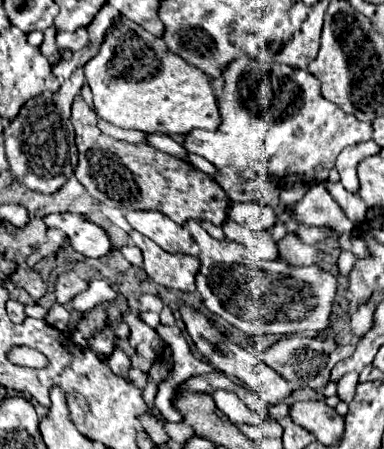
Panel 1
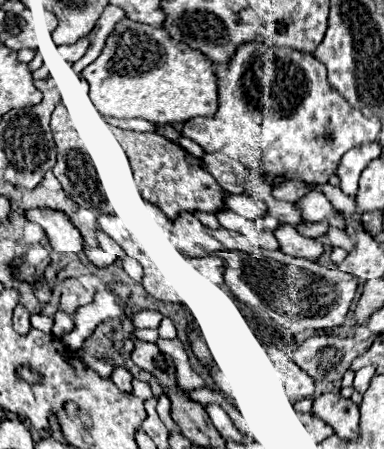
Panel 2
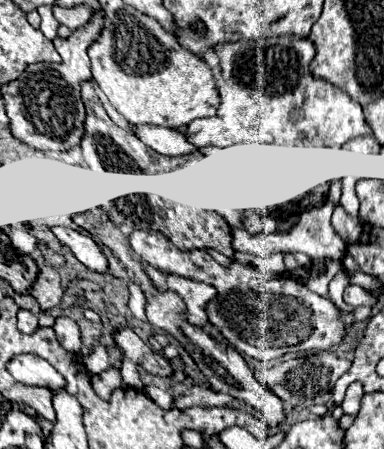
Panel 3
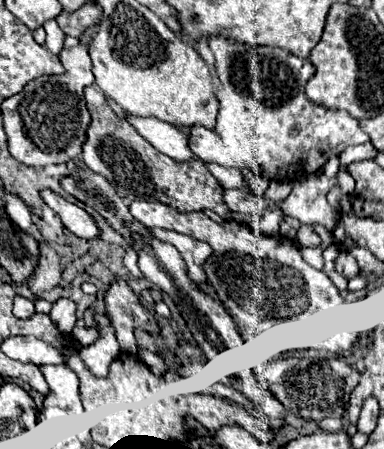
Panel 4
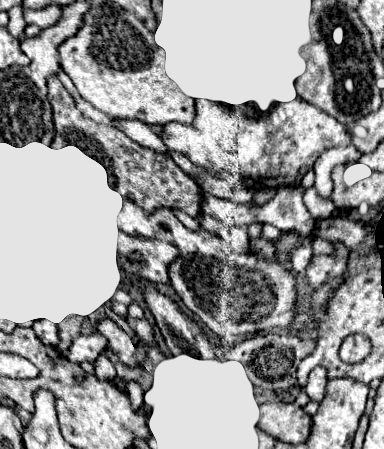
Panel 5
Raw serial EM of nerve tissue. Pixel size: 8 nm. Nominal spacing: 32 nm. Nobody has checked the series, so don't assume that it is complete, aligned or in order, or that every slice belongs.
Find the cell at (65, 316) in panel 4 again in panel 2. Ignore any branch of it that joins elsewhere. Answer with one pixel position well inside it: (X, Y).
(64, 323)

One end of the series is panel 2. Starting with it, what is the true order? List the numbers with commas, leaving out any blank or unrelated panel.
2, 1, 5, 3, 4

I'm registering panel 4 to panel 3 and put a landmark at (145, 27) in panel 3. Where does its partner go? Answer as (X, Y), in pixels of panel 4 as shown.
(142, 19)

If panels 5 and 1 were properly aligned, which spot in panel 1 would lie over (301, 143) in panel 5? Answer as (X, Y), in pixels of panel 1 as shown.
(323, 139)

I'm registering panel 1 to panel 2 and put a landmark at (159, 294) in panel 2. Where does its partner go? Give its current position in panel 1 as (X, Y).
(157, 276)

